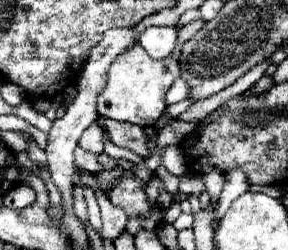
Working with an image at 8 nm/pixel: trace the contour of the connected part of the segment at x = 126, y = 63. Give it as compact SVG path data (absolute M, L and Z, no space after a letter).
M135 43L133 47L119 53L109 67L107 85L97 97L97 111L99 115L115 121L135 123L139 127L153 127L159 117L165 113L165 93L175 79L179 79L179 65L175 59L153 59L147 51Z

